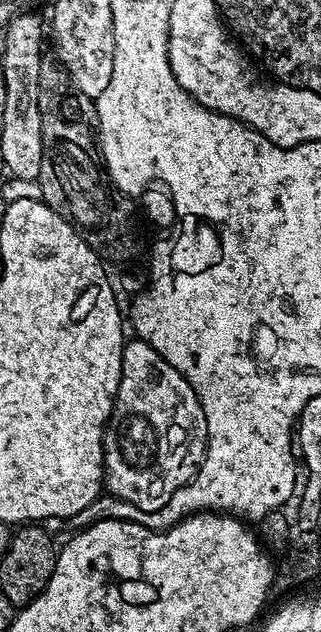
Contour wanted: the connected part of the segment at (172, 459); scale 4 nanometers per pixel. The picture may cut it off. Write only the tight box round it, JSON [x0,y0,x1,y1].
[104,340,208,511]

